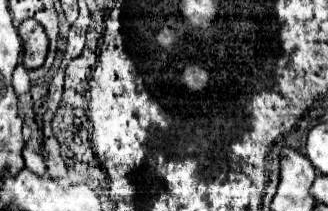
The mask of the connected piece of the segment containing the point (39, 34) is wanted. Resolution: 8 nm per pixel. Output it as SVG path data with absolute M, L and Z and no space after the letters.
M26 19L18 27L18 33L24 45L22 65L28 71L42 67L46 61L46 53L48 53L48 37L46 37L44 27L40 27L40 23L36 23L34 19Z

